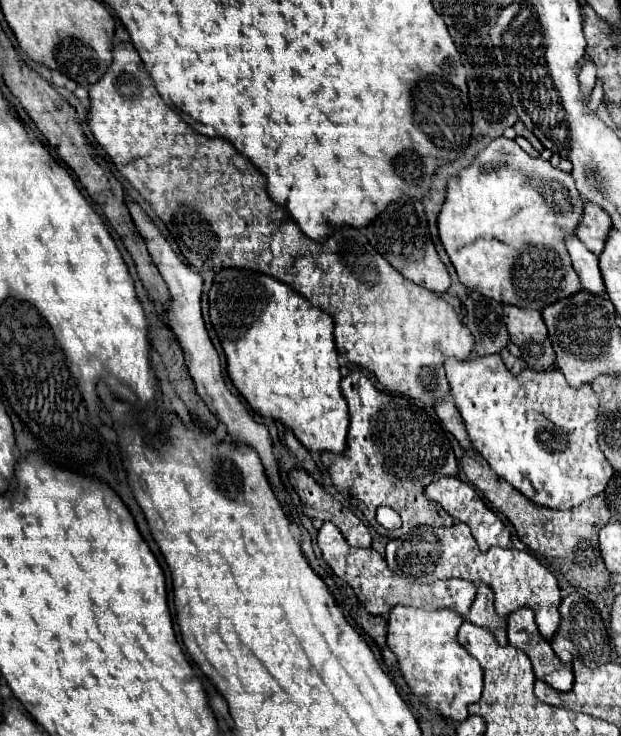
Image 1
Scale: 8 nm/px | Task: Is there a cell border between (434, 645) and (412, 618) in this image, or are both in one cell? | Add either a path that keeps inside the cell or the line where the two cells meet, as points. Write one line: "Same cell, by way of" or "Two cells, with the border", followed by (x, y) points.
Same cell, by way of (420, 637)

